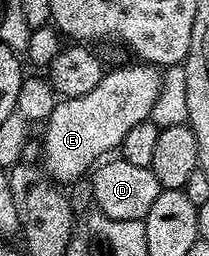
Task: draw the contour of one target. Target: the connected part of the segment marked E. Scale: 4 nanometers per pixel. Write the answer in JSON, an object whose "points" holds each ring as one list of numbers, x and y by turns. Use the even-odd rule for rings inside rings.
{"points":[[147,64,135,65,109,69,102,76,98,88,86,92,86,96,57,101,54,112,50,112,48,121,42,126,42,169,53,182,71,184,83,179,101,159,119,151,130,128,153,117,152,109,160,98,161,71]]}

